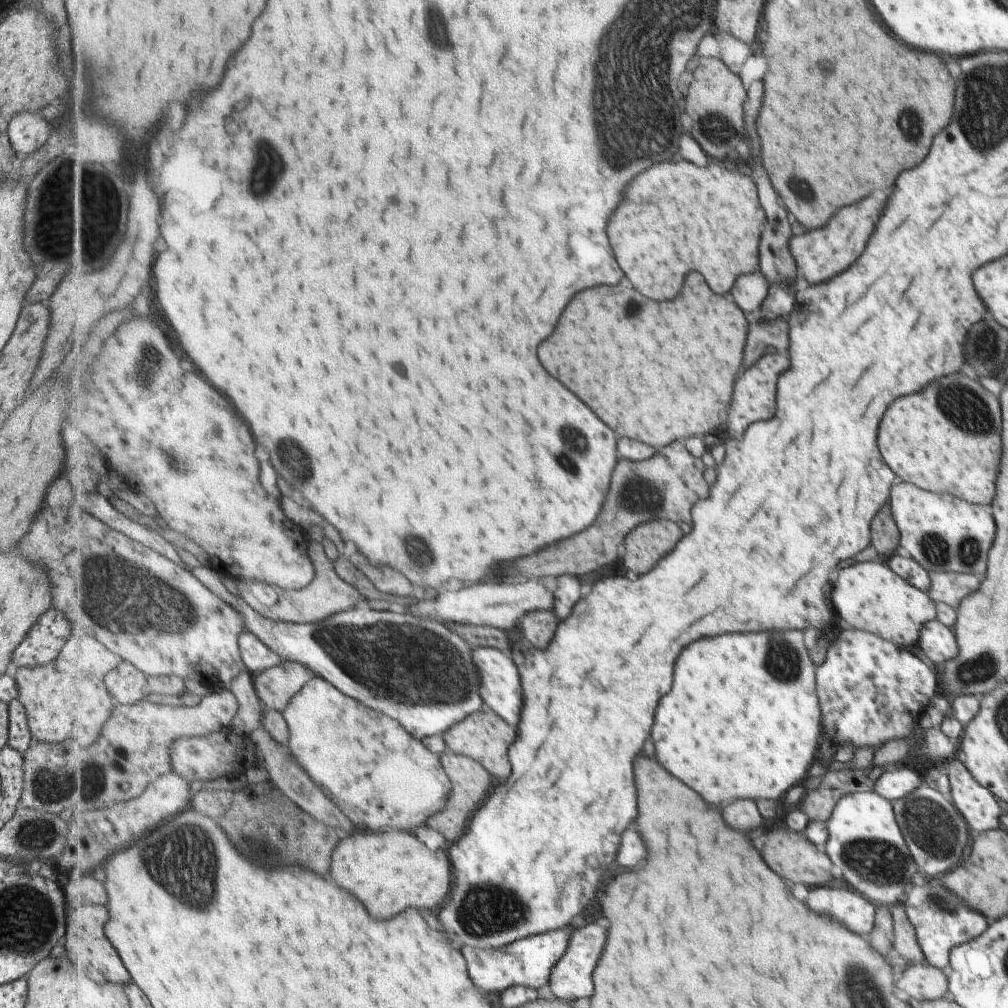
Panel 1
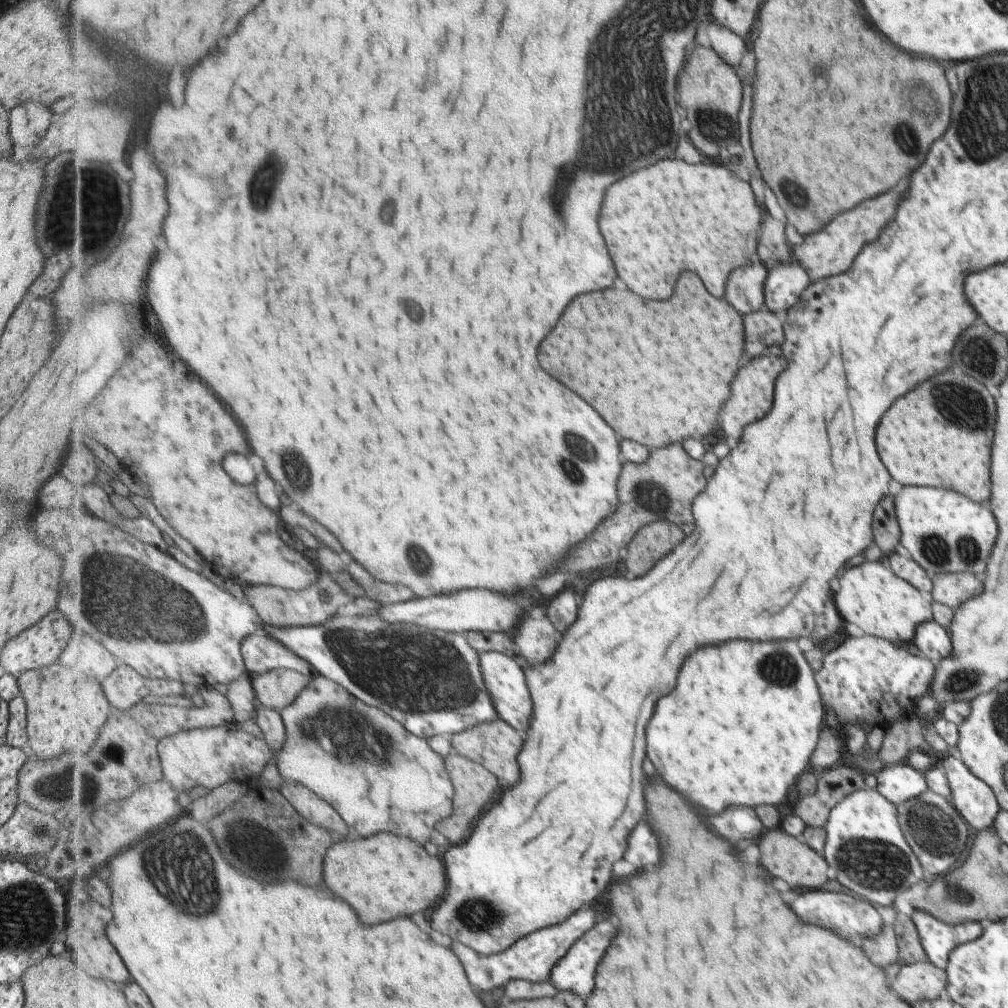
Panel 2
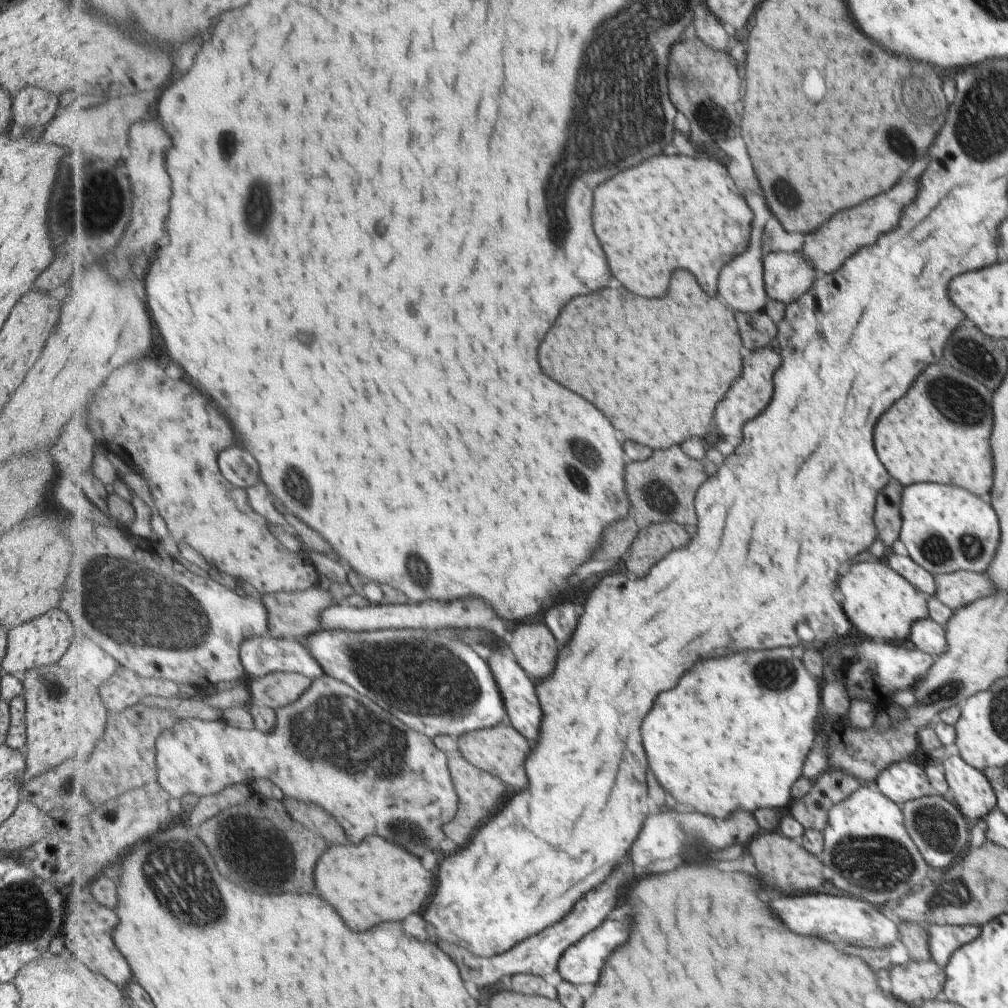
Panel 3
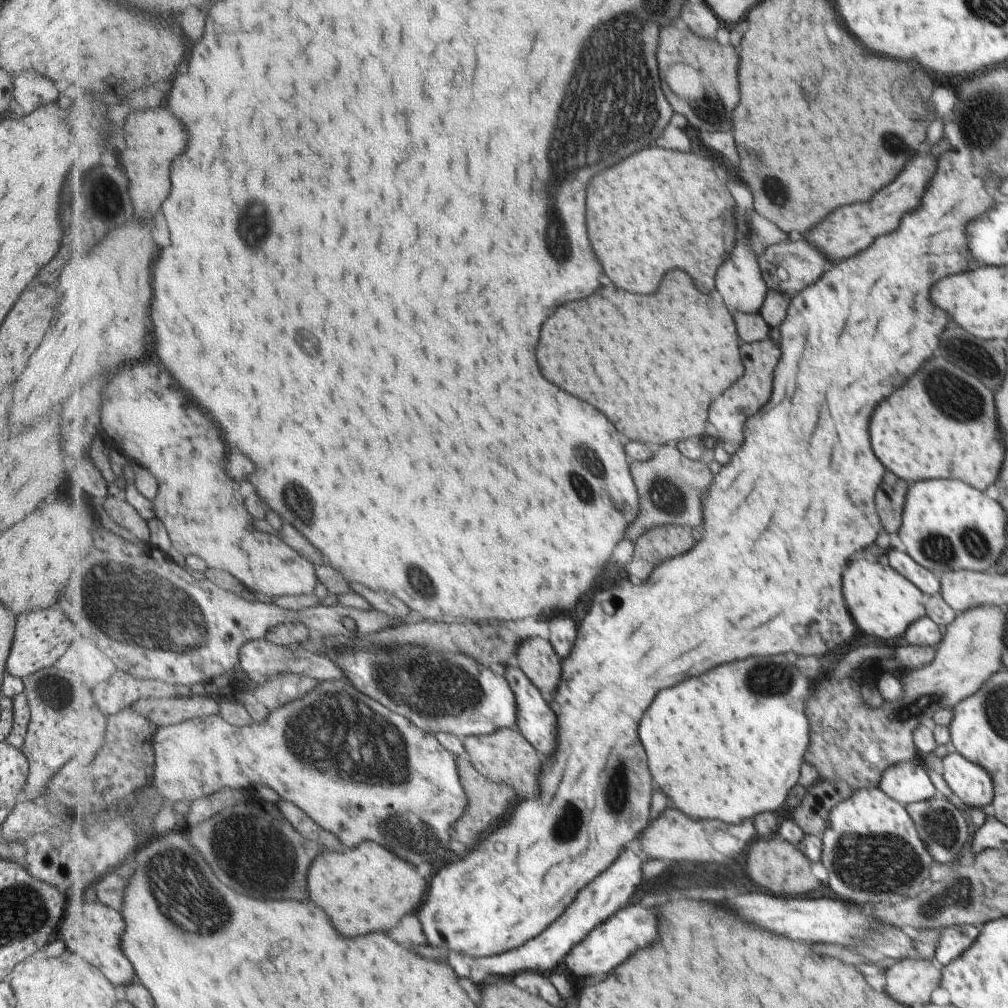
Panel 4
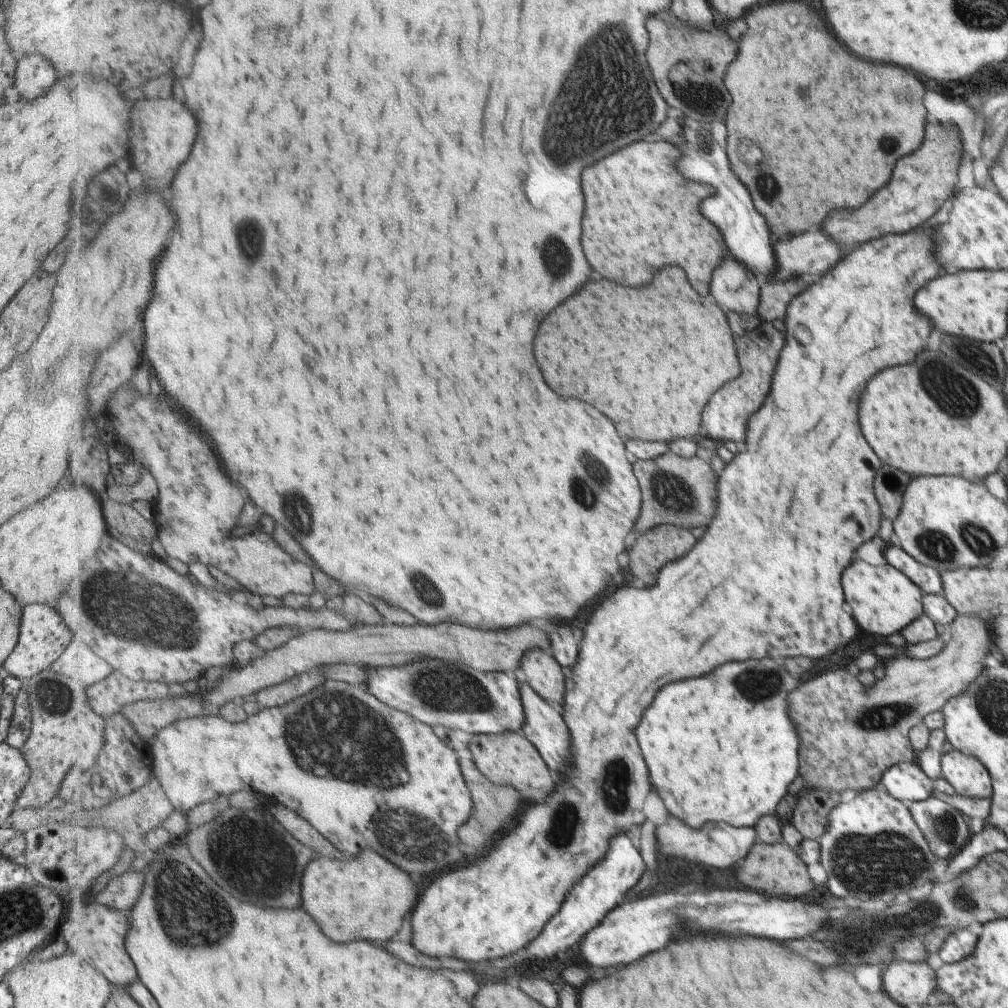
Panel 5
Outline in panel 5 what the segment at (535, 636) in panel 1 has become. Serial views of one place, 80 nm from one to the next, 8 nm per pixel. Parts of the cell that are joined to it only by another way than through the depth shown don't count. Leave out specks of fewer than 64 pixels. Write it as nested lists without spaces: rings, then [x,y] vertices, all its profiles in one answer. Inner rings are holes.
[[[529,650],[524,654],[520,672],[547,702],[553,702],[563,714],[565,672],[555,656],[545,650]]]

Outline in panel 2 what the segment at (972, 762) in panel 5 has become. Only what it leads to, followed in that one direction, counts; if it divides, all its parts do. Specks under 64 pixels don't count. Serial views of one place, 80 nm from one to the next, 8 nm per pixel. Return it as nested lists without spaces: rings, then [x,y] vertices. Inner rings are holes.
[[[951,755],[943,756],[937,764],[943,769],[950,788],[949,803],[964,818],[972,832],[977,832],[977,830],[983,832],[985,829],[991,828],[998,813],[997,802],[991,794],[991,788],[981,779],[978,779],[964,763]]]

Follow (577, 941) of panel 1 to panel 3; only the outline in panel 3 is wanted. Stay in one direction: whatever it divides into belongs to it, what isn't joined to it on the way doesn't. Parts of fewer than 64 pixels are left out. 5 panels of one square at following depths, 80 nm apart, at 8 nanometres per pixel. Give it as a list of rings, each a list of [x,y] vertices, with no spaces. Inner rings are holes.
[[[609,918],[603,926],[593,930],[593,934],[587,934],[561,957],[558,971],[562,980],[577,986],[597,984],[611,952],[627,942],[629,932],[631,918],[627,918],[625,924]]]

